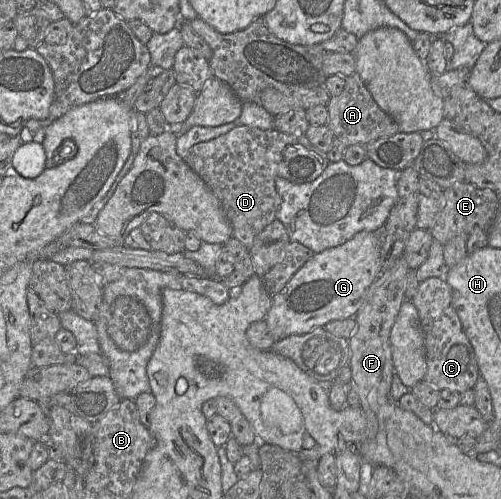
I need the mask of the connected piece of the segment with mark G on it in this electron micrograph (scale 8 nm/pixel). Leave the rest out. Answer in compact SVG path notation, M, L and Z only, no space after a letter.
M383 225L374 232L360 231L342 245L314 254L280 292L271 296L272 305L264 320L273 338L280 341L290 335L307 334L314 328L324 327L333 320L355 318L369 287L381 273L381 248L384 240Z

